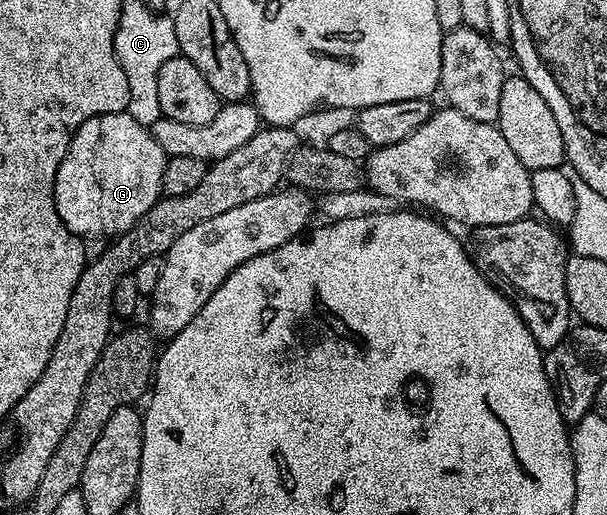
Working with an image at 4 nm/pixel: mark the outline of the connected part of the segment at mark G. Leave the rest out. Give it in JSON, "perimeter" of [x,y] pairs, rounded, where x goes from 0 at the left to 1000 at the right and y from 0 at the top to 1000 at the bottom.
{"perimeter":[[[208,216],[160,223],[138,235],[138,243],[132,243],[119,266],[112,297],[105,297],[105,313],[99,313],[99,328],[92,328],[89,396],[92,414],[99,414],[99,429],[105,429],[109,443],[130,460],[193,460],[216,449],[267,379],[275,307],[245,245],[231,241]]]}

